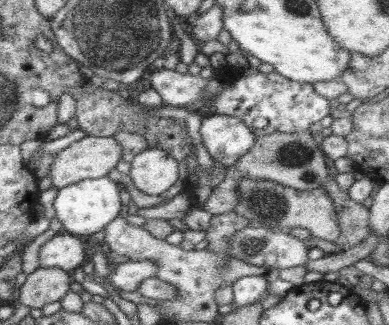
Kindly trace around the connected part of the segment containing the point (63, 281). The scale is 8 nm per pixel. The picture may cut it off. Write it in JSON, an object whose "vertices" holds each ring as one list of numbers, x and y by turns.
{"vertices":[[39,267,20,284,19,301,32,308,59,302,67,294,72,274,62,268]]}

